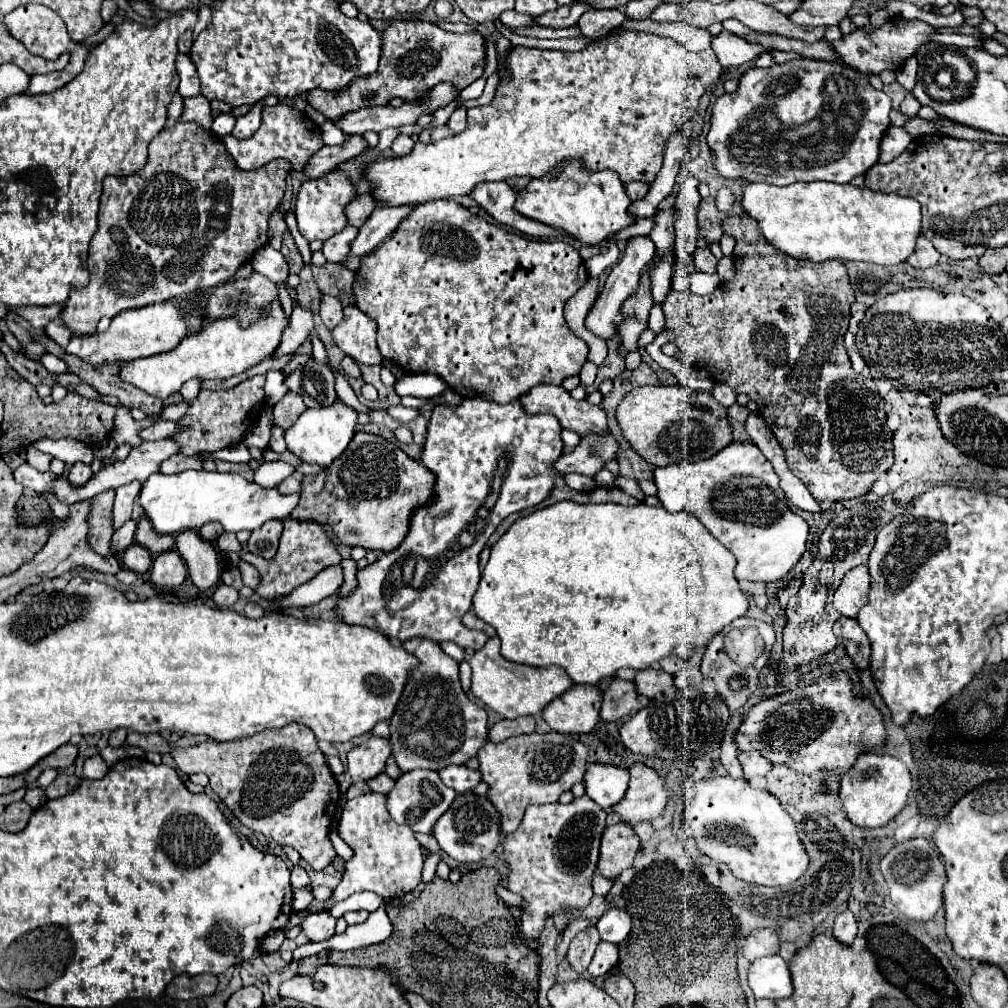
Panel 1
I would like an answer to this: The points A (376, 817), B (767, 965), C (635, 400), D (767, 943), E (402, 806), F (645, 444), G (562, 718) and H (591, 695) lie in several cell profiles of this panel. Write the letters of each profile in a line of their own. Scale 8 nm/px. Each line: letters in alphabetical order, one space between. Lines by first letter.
A
B
C F
D
E
G H

